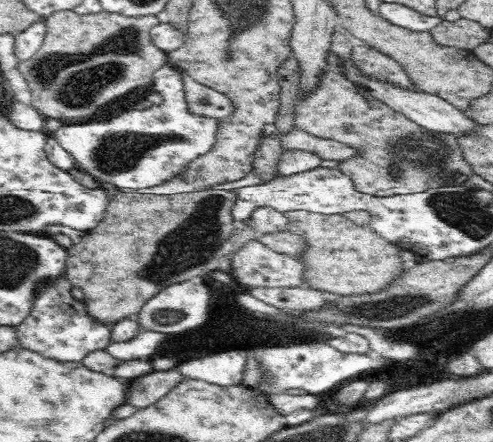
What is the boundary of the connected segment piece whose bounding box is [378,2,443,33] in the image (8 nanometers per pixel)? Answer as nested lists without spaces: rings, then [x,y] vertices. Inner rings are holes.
[[[381,2],[378,15],[400,28],[412,32],[428,32],[438,26],[442,17],[436,18],[416,12],[414,9],[397,2]]]

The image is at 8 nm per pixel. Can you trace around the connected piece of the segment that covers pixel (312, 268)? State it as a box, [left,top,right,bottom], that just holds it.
[285,211,410,296]

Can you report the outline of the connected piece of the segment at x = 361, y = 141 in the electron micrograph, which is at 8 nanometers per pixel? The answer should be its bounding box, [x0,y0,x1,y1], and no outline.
[293,69,474,197]

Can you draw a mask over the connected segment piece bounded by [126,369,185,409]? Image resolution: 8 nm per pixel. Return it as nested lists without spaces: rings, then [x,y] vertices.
[[[170,369],[166,371],[154,371],[150,374],[140,376],[136,379],[127,381],[129,383],[126,402],[136,406],[136,408],[144,408],[154,404],[185,376],[178,370]]]

